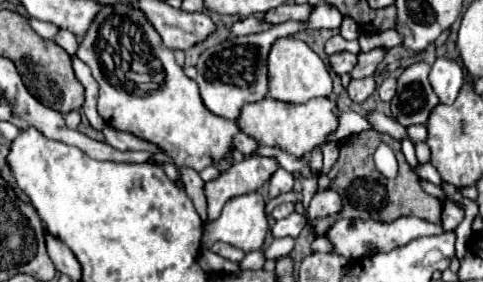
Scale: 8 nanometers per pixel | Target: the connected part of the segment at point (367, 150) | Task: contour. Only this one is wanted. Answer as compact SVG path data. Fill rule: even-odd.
M375 129L361 131L349 143L341 145L339 159L335 161L333 169L329 171L329 179L331 179L331 189L337 191L341 195L341 199L343 199L343 211L339 215L335 215L335 217L329 217L329 219L313 219L311 225L319 235L325 235L327 227L333 221L337 221L339 217L361 217L361 219L371 217L371 219L377 219L377 221L393 221L393 219L403 217L403 215L415 215L415 217L421 217L421 219L425 219L429 223L439 223L441 221L441 201L423 191L423 187L419 185L419 179L415 177L415 173L411 171L411 167L407 165L403 153L401 153L399 141L389 137L389 135L379 133ZM383 141L397 155L399 173L397 173L395 179L383 177L375 169L375 163L373 163L373 153L375 153L377 145L383 143Z

